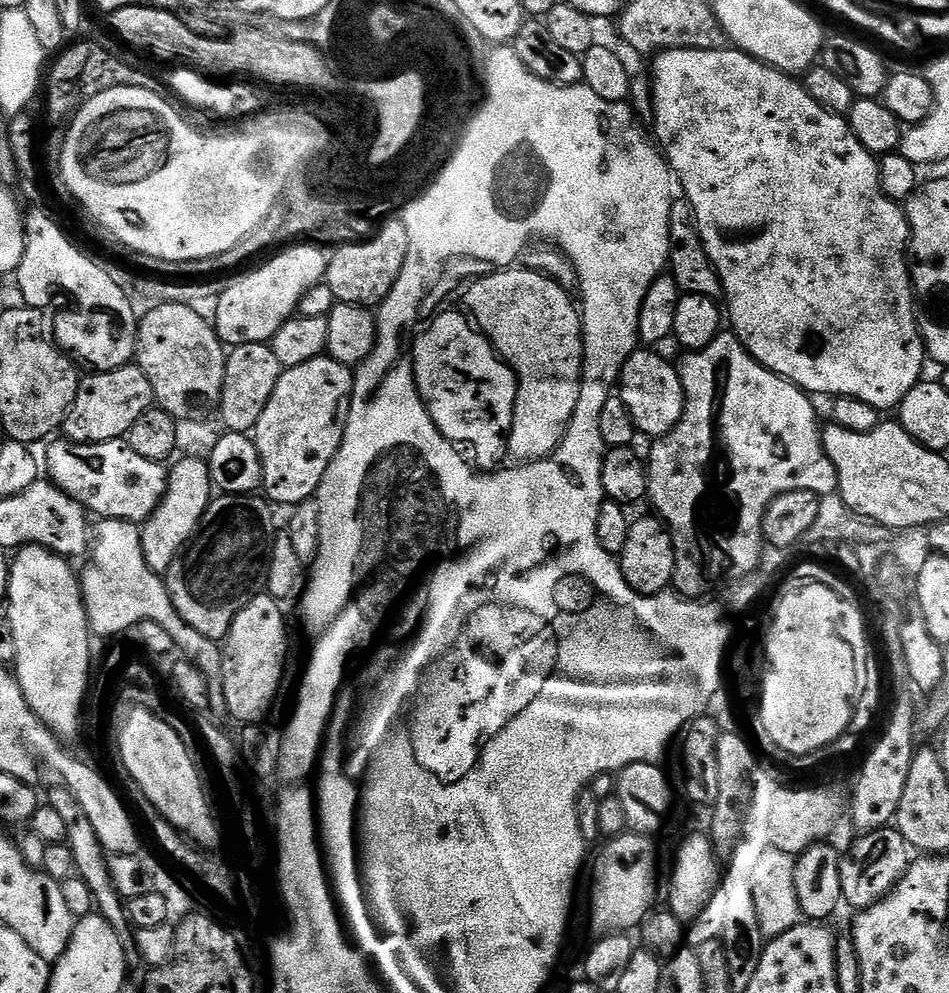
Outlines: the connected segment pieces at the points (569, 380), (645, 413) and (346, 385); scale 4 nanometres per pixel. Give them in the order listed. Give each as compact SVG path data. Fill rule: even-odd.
M503 272L501 276L488 276L488 280L480 280L480 284L476 284L476 288L472 288L472 292L468 296L473 311L471 319L474 321L475 327L488 337L488 341L496 349L500 359L516 375L516 401L514 402L512 429L508 432L508 456L516 459L513 461L519 462L521 465L547 460L559 448L568 429L568 423L571 422L574 410L578 406L580 376L584 372L584 322L577 301L575 299L572 301L562 286L558 280L549 283L549 280L540 280L540 276L528 276L528 272Z
M637 350L624 364L618 381L618 395L626 402L630 418L634 418L637 433L648 435L648 438L659 438L666 435L682 418L684 413L684 387L680 381L677 365L663 360L656 350Z
M321 354L292 368L284 368L281 373L256 420L254 416L250 439L258 450L262 492L269 496L271 503L297 506L315 497L338 450L342 409L350 396L354 372L349 365Z

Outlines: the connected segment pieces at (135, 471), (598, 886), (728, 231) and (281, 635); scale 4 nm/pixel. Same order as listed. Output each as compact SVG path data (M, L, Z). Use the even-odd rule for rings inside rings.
M57 438L44 452L44 460L48 463L47 479L66 495L78 501L89 513L97 512L97 517L106 520L122 520L125 522L147 521L157 507L166 484L166 472L157 461L142 458L142 454L134 454L123 439L103 440L93 444L73 444L72 441Z
M628 830L623 836L614 836L604 842L600 853L593 860L591 857L582 884L582 896L584 892L584 916L594 927L616 930L612 928L628 928L631 924L632 927L638 926L653 911L655 904L652 903L656 900L656 842L651 836L641 836L639 832Z
M731 47L719 48L718 50L698 50L697 48L670 48L666 52L661 52L655 57L656 65L650 71L650 79L652 81L652 115L651 123L656 123L656 136L654 132L654 140L662 149L664 158L668 162L668 167L672 169L675 179L684 187L682 192L683 199L690 202L690 206L696 215L696 225L700 231L700 237L704 243L706 254L712 260L712 265L718 270L720 281L724 284L724 296L728 300L728 308L726 312L727 319L732 320L735 335L740 337L740 340L748 348L748 353L755 360L762 362L762 366L766 366L771 372L777 372L779 376L784 376L792 383L809 394L815 394L817 397L829 396L835 398L838 396L853 396L864 402L870 402L870 406L881 410L899 409L900 403L906 398L906 394L910 394L910 390L914 390L914 386L921 383L924 372L924 360L926 361L926 349L924 346L924 333L920 331L921 317L918 315L918 300L914 295L914 285L912 283L912 274L910 271L910 229L908 227L908 217L905 209L901 207L895 200L891 200L882 190L880 185L880 165L877 157L868 152L862 142L858 142L858 138L854 138L852 129L848 127L848 121L843 116L835 116L830 110L826 110L818 102L814 102L814 98L810 98L810 94L805 90L803 83L799 79L793 78L789 73L779 72L777 68L771 68L770 65L756 60L747 52L733 50Z
M267 594L253 595L232 619L220 652L220 692L236 720L252 724L272 708L284 680L284 659L288 656L288 628L279 603Z

